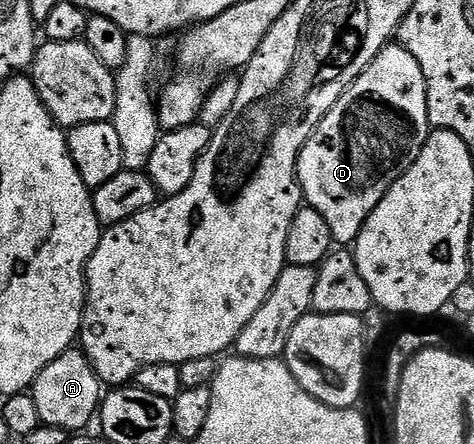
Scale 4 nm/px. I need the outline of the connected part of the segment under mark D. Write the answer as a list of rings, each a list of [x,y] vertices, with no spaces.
[[[399,44],[384,46],[382,52],[378,52],[378,56],[375,60],[356,77],[354,84],[349,86],[348,91],[340,97],[338,104],[334,104],[334,108],[330,108],[330,112],[320,121],[318,128],[310,136],[310,140],[306,140],[306,144],[298,156],[296,174],[300,178],[303,201],[307,203],[307,205],[314,207],[322,216],[322,220],[326,220],[326,224],[330,224],[333,243],[339,244],[344,248],[351,247],[353,243],[355,243],[357,236],[362,232],[362,228],[370,216],[370,212],[374,212],[374,208],[378,208],[382,196],[386,196],[388,189],[407,172],[410,168],[410,164],[414,164],[414,160],[418,160],[418,156],[426,144],[429,133],[428,89],[426,88],[426,76],[422,76],[422,68],[418,68],[418,60],[414,60],[414,56],[410,56],[410,52],[406,52],[404,46]]]

